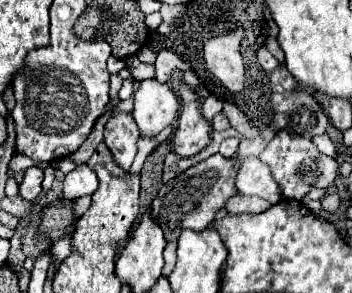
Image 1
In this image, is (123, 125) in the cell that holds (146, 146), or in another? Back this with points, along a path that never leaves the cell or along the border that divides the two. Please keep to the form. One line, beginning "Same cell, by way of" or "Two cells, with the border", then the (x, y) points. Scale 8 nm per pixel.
Two cells, with the border (130, 173), (130, 168), (133, 164), (134, 158), (138, 151), (137, 142), (140, 136)

